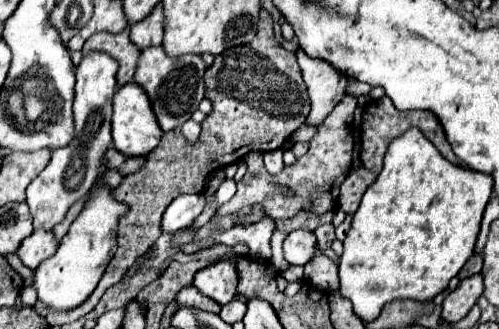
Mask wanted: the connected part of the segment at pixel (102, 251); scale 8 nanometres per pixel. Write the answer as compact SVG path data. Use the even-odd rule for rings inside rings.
M106 159L100 163L100 175L90 189L90 197L84 203L84 209L70 225L68 233L62 237L56 253L42 261L38 269L34 269L34 289L38 293L38 301L42 301L50 311L70 311L80 307L96 289L104 269L116 253L116 237L118 237L118 221L128 211L128 205L116 201L112 195L112 187L104 183L106 175Z

